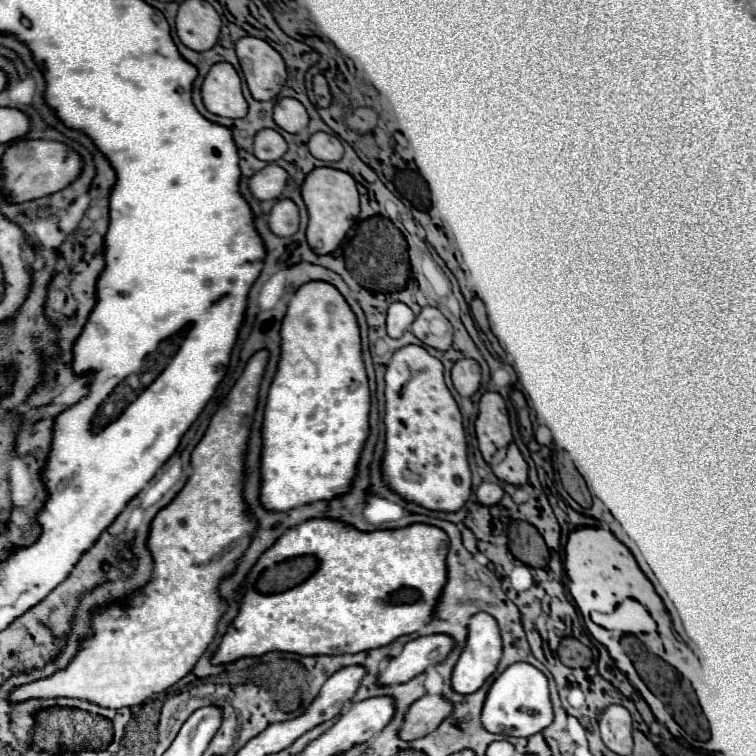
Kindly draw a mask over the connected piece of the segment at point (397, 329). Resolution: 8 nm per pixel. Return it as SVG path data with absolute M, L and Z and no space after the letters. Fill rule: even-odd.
M393 302L387 310L387 334L391 338L399 338L405 330L409 330L413 320L415 320L415 314L407 304Z

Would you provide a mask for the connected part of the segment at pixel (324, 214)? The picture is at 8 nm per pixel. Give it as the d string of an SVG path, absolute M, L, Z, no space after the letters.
M329 166L315 168L309 172L309 176L303 182L301 188L303 200L309 210L309 226L307 226L307 242L317 254L329 254L333 252L341 240L345 238L347 230L355 222L355 218L361 212L359 206L359 192L357 192L357 182L349 172L335 170Z

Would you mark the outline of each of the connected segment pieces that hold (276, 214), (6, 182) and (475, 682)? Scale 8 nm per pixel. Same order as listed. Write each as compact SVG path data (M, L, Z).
M281 198L269 214L269 226L277 236L293 236L299 230L299 208L293 200Z
M17 140L3 156L3 192L11 202L37 200L67 188L79 178L83 158L63 142L55 140Z
M487 612L475 614L469 622L467 646L463 648L463 654L459 656L459 662L455 664L455 670L453 670L453 688L461 694L471 694L479 690L481 684L495 672L501 656L503 656L503 640L501 640L497 620Z

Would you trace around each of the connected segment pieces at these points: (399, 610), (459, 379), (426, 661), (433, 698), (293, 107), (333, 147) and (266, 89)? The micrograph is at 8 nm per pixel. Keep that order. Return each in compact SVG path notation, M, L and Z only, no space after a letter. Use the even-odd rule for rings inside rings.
M335 518L301 522L295 528L287 530L257 560L255 568L247 578L241 610L237 618L231 622L227 634L223 636L219 650L213 656L213 664L233 662L241 656L261 656L273 650L295 652L303 656L341 654L341 652L357 654L391 644L399 636L413 634L421 630L425 624L429 624L435 616L437 600L441 598L441 588L445 586L447 580L447 552L449 552L447 532L429 524L409 524L397 530L361 532L355 526ZM307 554L319 558L319 568L305 582L277 594L263 594L257 590L255 584L263 570L286 559Z
M463 358L455 362L451 370L451 378L461 396L473 396L481 384L481 366L473 358Z
M429 634L409 640L397 658L391 658L379 674L379 684L403 684L429 666L439 664L453 650L455 640L449 634Z
M425 694L409 706L399 734L403 740L423 738L435 732L449 712L453 712L453 704L449 704L443 694Z
M279 98L275 104L275 122L287 132L305 132L309 124L309 114L305 106L295 98Z
M315 132L309 140L309 150L319 160L339 160L343 156L343 144L335 134L327 132Z
M253 36L237 40L235 50L251 94L257 100L277 98L287 80L287 66L281 54L265 40Z

